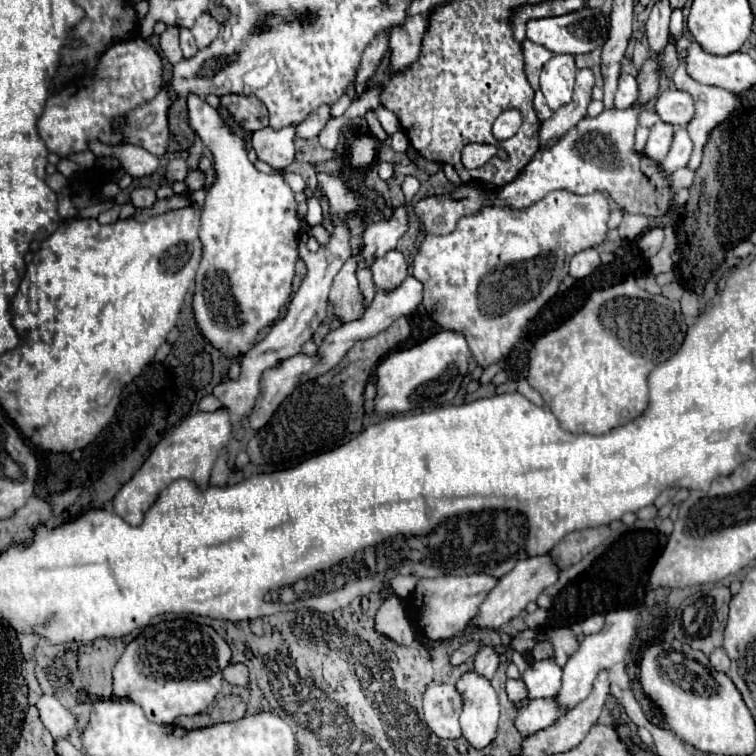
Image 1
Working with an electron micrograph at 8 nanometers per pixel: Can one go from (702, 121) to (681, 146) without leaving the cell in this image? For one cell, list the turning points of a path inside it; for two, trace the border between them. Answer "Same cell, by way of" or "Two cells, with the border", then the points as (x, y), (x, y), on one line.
Two cells, with the border (686, 127), (686, 131), (689, 133), (690, 139), (693, 143), (692, 154), (689, 163), (686, 165), (686, 167)

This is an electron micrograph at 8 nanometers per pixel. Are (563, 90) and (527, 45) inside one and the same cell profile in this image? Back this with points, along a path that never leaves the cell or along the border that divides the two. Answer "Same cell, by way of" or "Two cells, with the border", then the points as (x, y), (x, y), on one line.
Two cells, with the border (540, 89), (539, 76), (541, 75), (541, 70), (543, 69), (543, 66), (545, 66), (546, 61), (550, 60), (552, 53)

